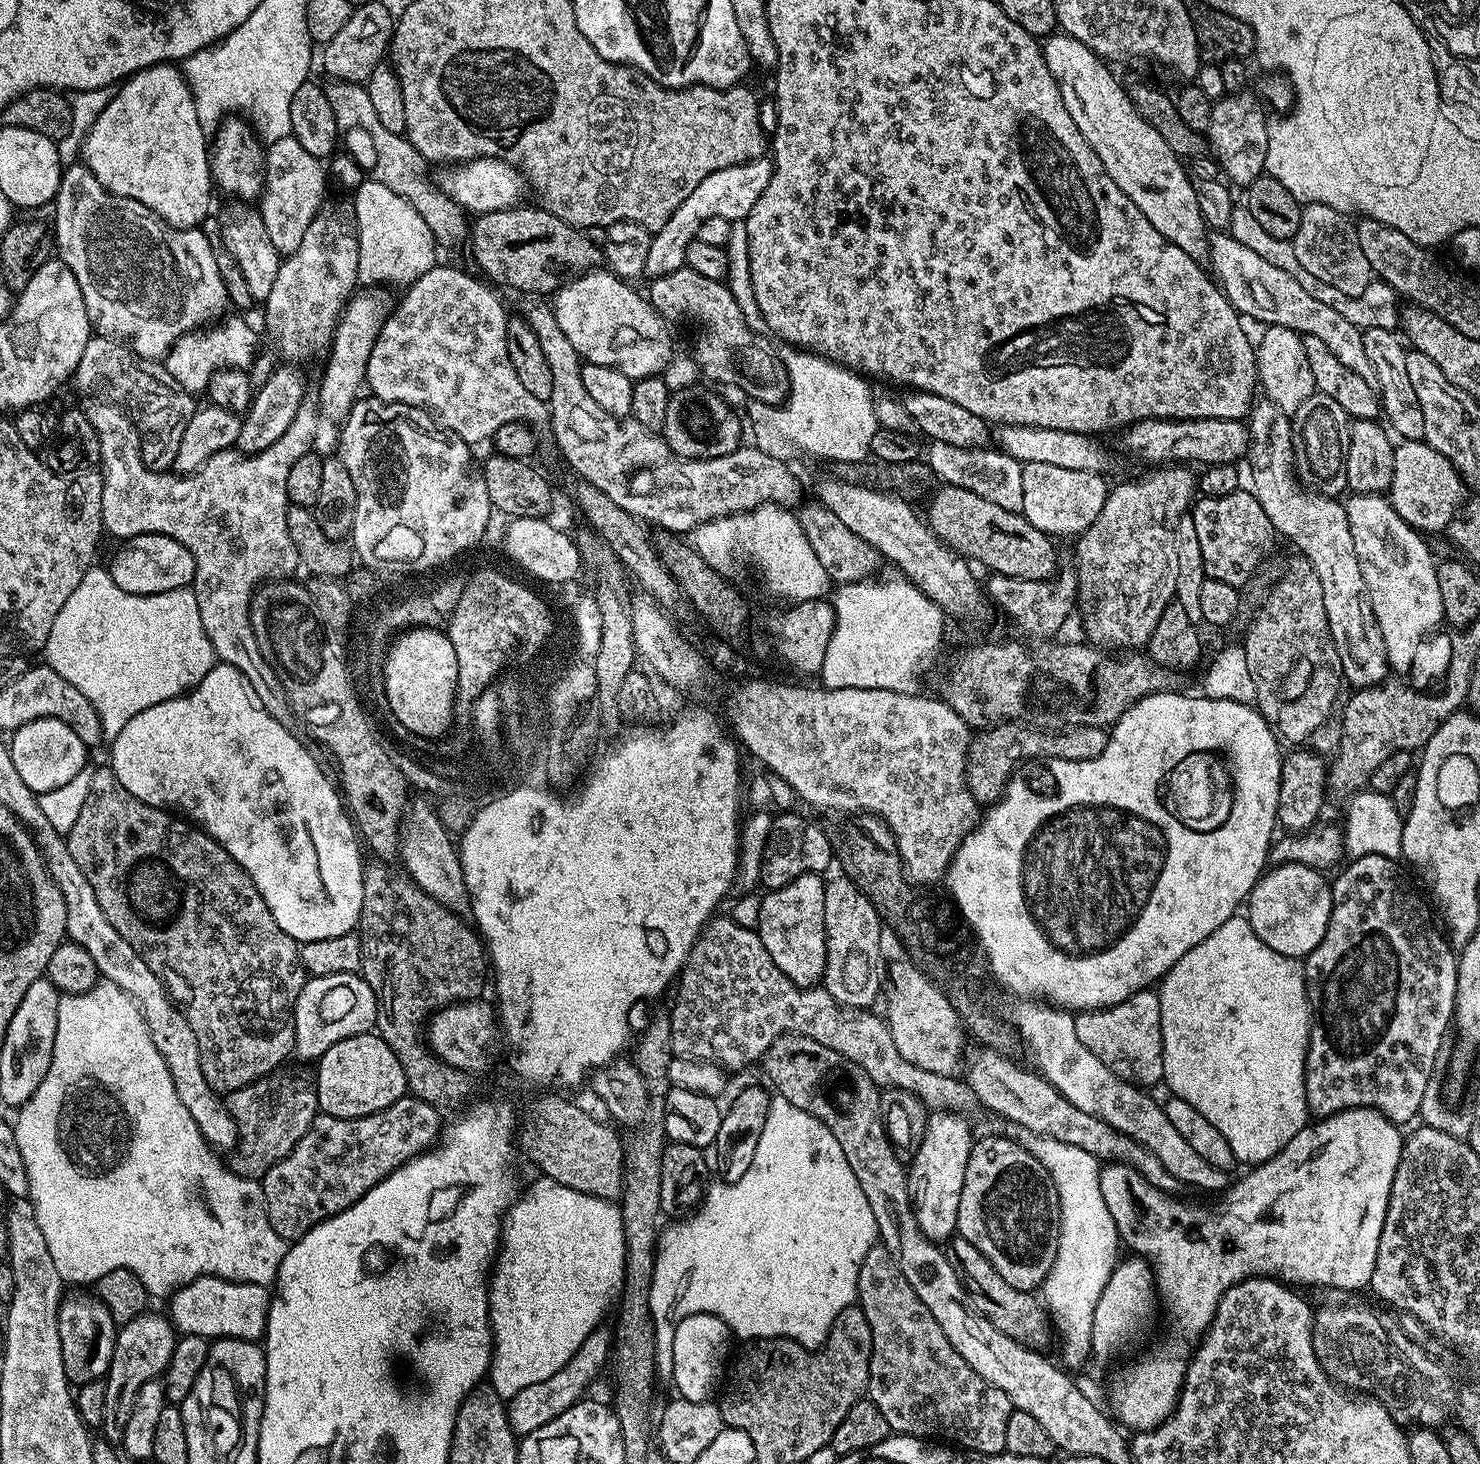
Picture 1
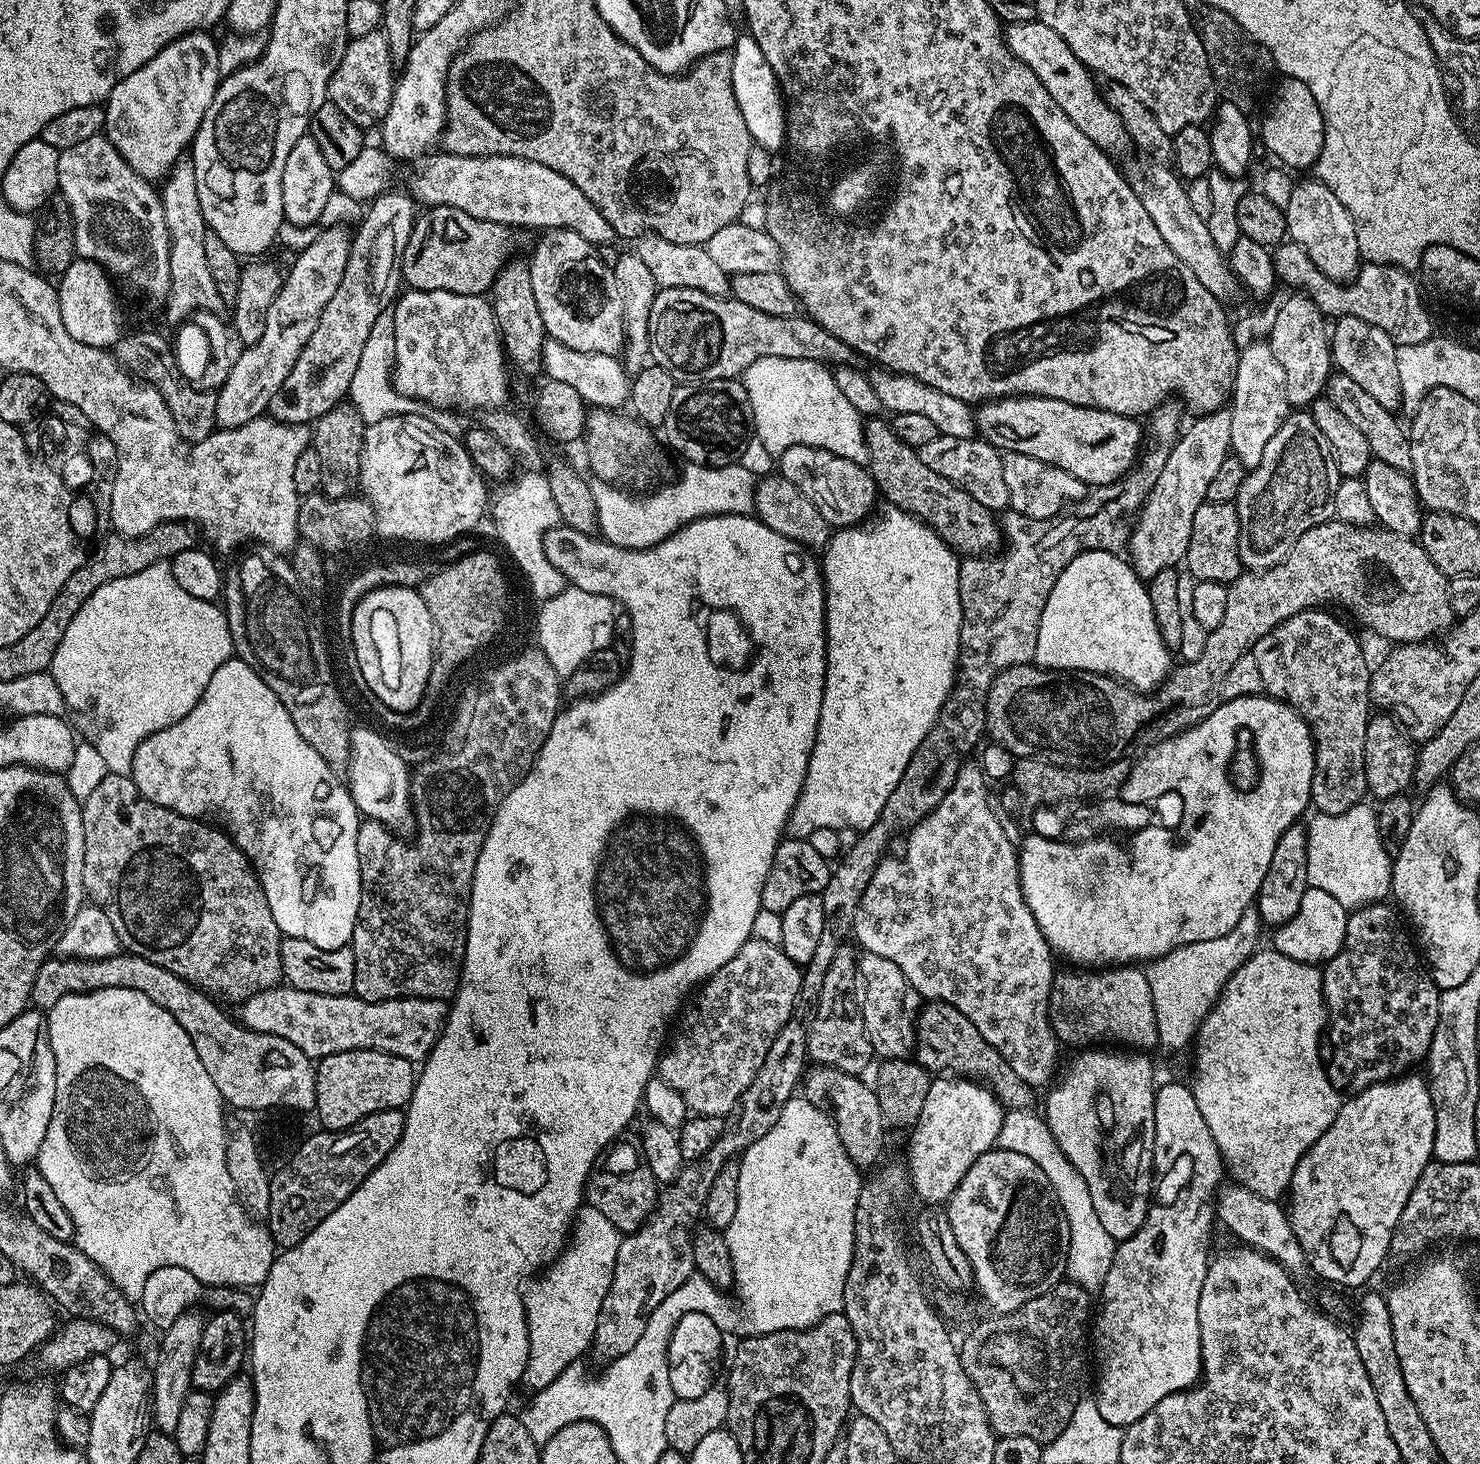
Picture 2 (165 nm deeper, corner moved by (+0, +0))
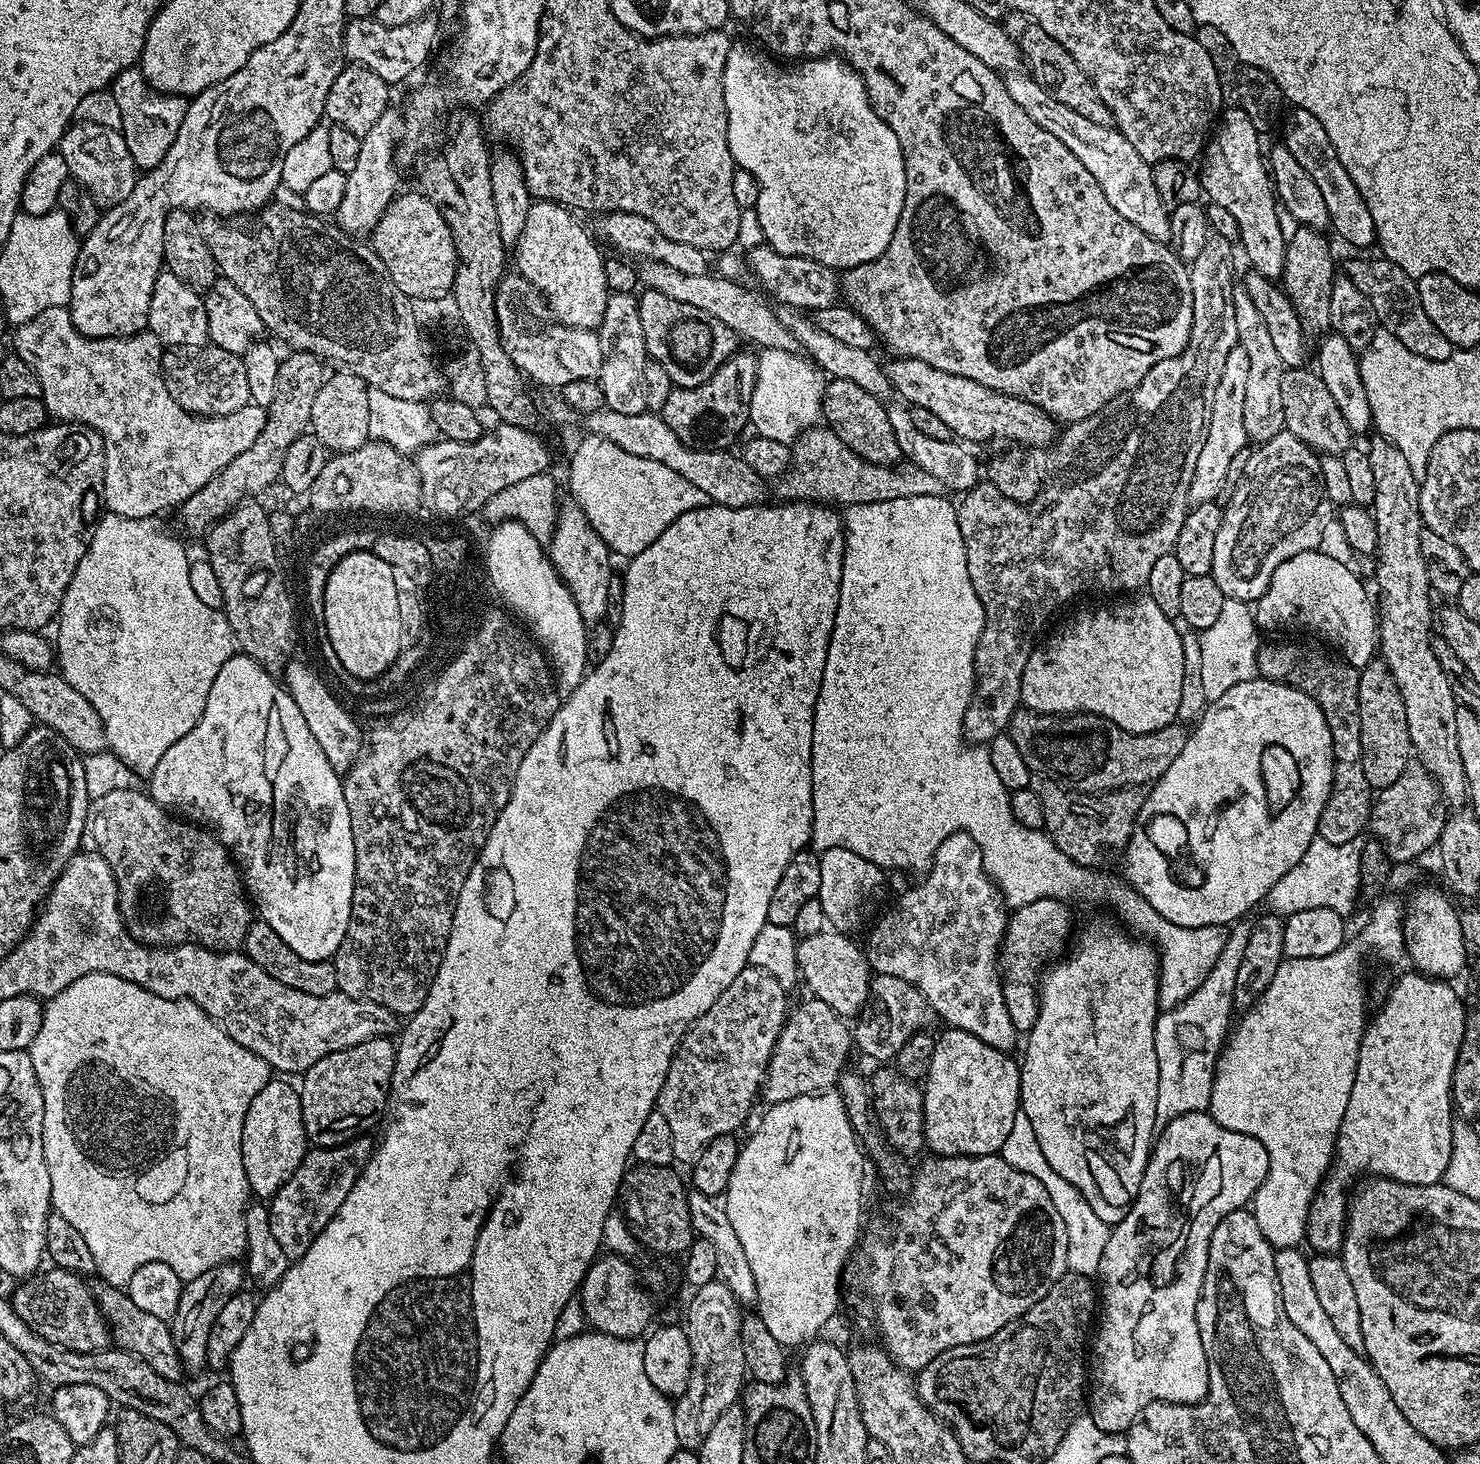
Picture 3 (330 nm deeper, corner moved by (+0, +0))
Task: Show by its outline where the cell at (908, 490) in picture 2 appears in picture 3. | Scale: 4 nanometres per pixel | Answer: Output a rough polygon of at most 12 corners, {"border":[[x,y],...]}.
{"border":[[829,379],[822,420],[866,462],[901,463],[885,401]]}

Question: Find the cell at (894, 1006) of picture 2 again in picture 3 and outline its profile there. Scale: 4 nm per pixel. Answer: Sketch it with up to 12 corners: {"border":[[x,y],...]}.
{"border":[[851,935],[797,943],[799,975],[845,1018],[865,1011],[874,977]]}

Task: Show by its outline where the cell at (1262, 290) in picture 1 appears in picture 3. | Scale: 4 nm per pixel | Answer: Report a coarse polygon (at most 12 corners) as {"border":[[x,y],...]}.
{"border":[[1031,75],[1010,98],[1070,150],[1110,206],[1158,243],[1170,209],[1115,127],[1062,106]]}

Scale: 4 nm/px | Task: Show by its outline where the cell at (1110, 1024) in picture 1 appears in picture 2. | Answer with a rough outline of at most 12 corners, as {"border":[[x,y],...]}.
{"border":[[1143,967],[1057,971],[1061,1045],[1157,1047]]}

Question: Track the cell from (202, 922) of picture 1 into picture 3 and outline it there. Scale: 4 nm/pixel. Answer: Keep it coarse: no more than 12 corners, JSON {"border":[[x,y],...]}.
{"border":[[131,786],[87,835],[128,933],[239,949],[254,908],[232,853]]}

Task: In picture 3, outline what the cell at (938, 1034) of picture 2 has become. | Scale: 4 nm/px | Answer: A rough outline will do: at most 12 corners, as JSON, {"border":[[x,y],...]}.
{"border":[[875,975],[853,1043],[878,1064],[936,1018],[905,979]]}

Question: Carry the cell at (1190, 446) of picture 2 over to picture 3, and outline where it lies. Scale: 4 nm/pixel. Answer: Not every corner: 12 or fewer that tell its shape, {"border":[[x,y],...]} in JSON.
{"border":[[1230,350],[1214,390],[1189,505],[1210,502],[1249,443],[1250,361]]}

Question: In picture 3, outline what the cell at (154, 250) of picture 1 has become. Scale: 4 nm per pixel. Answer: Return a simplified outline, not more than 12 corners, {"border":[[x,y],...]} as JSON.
{"border":[[73,123],[58,151],[97,204],[138,169],[119,128]]}

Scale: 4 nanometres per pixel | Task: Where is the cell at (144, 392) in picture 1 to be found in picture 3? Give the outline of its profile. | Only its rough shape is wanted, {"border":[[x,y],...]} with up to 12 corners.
{"border":[[209,347],[167,373],[182,410],[229,416],[252,399],[243,359]]}

